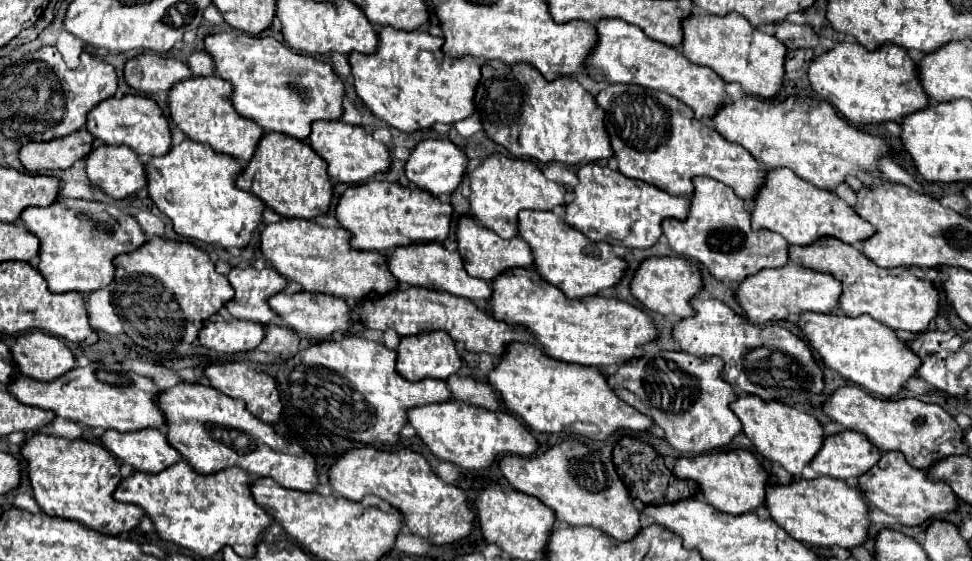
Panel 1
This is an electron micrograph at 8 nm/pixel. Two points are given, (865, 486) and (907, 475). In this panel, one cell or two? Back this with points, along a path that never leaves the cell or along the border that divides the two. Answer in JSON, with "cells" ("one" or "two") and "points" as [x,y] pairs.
{"cells":"one","points":[[905,473]]}

